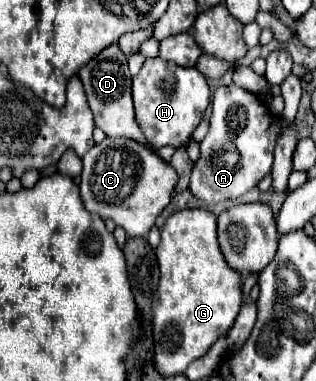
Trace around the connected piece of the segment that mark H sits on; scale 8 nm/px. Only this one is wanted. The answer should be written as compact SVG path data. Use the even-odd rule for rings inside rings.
M152 58L142 64L132 84L132 96L136 108L136 122L154 150L166 144L176 148L186 144L210 104L210 88L200 70L176 66L160 58Z

